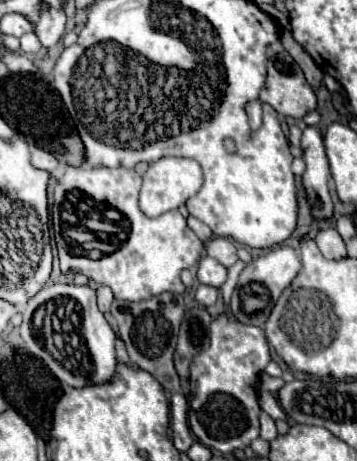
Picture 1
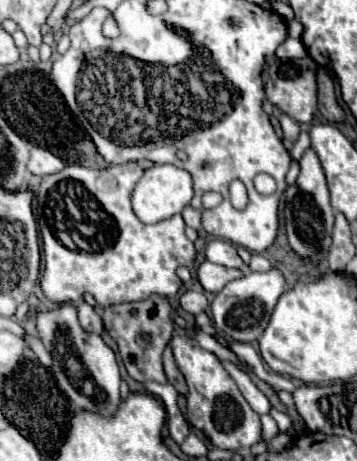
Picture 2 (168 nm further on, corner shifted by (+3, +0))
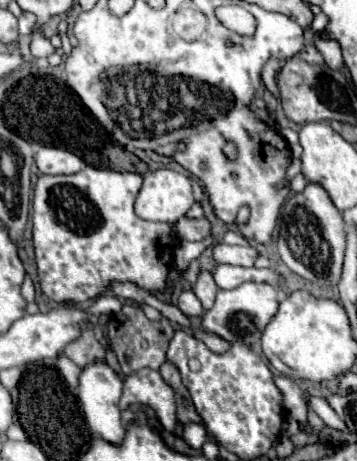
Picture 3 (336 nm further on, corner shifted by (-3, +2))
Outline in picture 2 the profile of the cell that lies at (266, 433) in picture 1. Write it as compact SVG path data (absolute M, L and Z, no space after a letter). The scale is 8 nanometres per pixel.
M224 362L224 368L232 374L232 378L236 380L240 392L244 394L244 398L248 400L248 404L252 406L252 410L258 412L258 414L268 414L270 402L268 402L268 398L258 390L258 386L250 380L250 376L248 376L246 372L238 370L238 368L236 368L234 364L230 364L230 362Z

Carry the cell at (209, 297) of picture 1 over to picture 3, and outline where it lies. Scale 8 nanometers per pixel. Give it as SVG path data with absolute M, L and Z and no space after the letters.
M184 290L184 292L180 294L176 306L178 306L180 312L182 312L184 316L188 316L188 318L196 318L196 316L202 316L202 314L204 314L202 304L200 304L200 300L194 296L192 290Z

